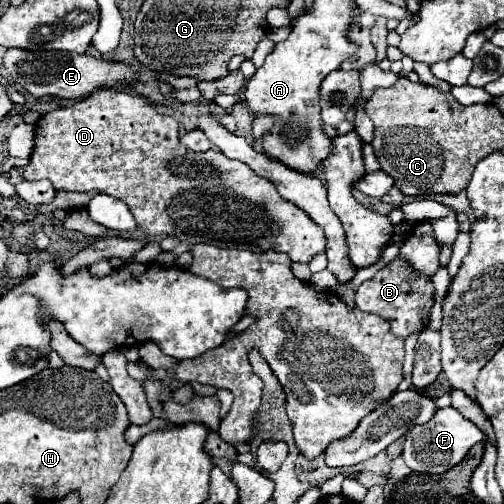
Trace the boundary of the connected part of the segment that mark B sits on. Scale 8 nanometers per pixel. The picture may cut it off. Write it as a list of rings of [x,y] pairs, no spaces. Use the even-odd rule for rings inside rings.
[[[393,259],[385,265],[373,279],[365,281],[357,293],[355,303],[361,311],[371,311],[389,321],[391,333],[395,337],[407,339],[413,333],[421,333],[429,321],[429,309],[433,305],[433,283],[429,279],[413,279],[411,281],[411,267],[403,263],[403,259]]]

